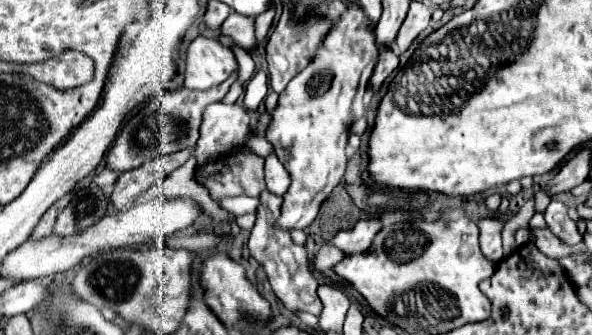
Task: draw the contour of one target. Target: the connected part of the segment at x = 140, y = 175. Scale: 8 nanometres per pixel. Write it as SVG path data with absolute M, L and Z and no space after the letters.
M178 151L172 155L164 155L158 159L152 159L132 171L126 171L118 177L114 191L110 195L110 201L114 203L116 209L126 209L134 203L134 199L144 193L148 187L152 187L154 183L160 183L164 177L168 177L174 169L178 169L180 165L184 165L190 157L190 151Z

